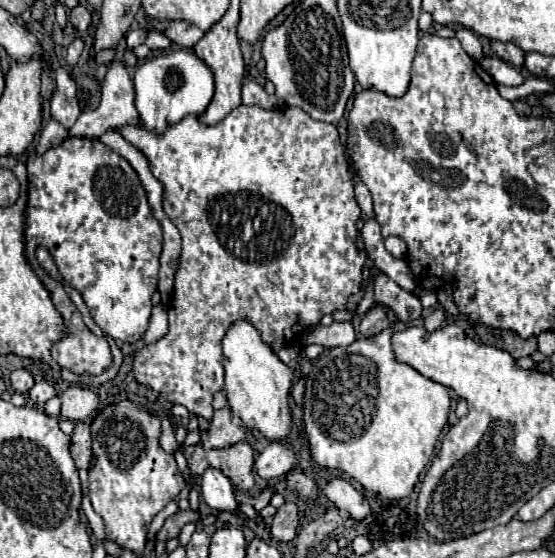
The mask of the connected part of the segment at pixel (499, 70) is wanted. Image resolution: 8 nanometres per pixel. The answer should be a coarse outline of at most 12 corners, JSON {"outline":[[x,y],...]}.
{"outline":[[493,59],[489,73],[497,83],[523,85],[523,77],[517,69]]}

